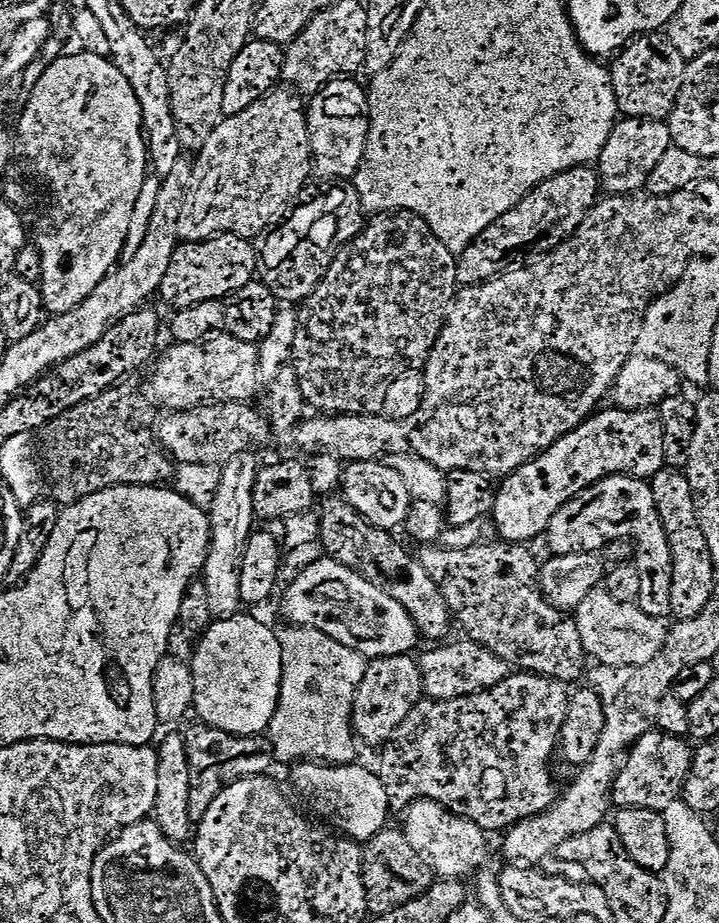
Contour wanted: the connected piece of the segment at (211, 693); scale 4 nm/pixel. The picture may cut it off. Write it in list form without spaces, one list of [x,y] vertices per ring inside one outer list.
[[[237,614],[229,620],[216,620],[196,644],[196,653],[190,659],[194,674],[194,712],[203,723],[235,736],[258,736],[267,733],[280,701],[282,682],[282,646],[275,631],[252,616]]]

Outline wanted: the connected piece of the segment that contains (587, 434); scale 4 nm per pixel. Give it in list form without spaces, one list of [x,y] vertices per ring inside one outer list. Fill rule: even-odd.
[[[615,406],[609,409],[609,412],[597,411],[580,422],[584,424],[565,431],[560,439],[554,441],[545,452],[535,456],[529,464],[523,464],[518,471],[503,477],[496,490],[496,501],[490,517],[491,523],[496,523],[496,532],[500,535],[497,537],[501,541],[509,545],[527,545],[532,542],[528,540],[536,540],[539,536],[541,539],[547,533],[554,514],[558,514],[558,510],[562,510],[566,502],[570,502],[578,493],[585,492],[608,476],[635,476],[638,480],[648,480],[661,472],[664,468],[664,443],[659,411],[625,412]]]

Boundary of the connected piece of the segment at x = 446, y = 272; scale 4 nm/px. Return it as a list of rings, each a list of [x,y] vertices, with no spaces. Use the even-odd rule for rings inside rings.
[[[399,210],[375,213],[365,223],[364,229],[349,244],[345,244],[336,253],[336,257],[333,258],[332,265],[328,267],[324,277],[316,283],[307,300],[299,305],[296,337],[294,338],[290,364],[297,372],[298,384],[301,386],[304,403],[307,407],[320,414],[335,414],[338,416],[381,415],[386,406],[386,390],[390,390],[393,382],[408,372],[420,372],[424,365],[428,363],[430,350],[434,350],[434,342],[438,342],[438,334],[444,328],[444,322],[448,319],[448,309],[452,307],[452,302],[455,300],[458,291],[456,283],[457,259],[457,253],[451,252],[418,214]]]

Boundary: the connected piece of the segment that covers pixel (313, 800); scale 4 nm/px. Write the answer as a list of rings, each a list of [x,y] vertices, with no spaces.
[[[300,762],[293,767],[296,769],[292,772],[292,784],[318,815],[325,816],[336,827],[333,829],[339,830],[347,839],[367,842],[389,823],[390,809],[379,775],[373,769],[371,772],[368,768],[356,767]]]

